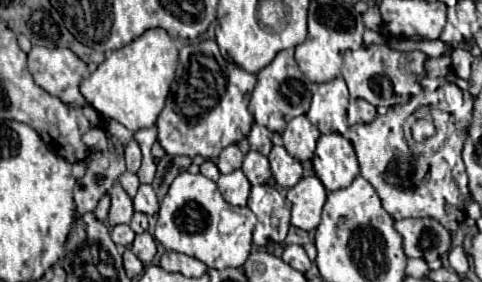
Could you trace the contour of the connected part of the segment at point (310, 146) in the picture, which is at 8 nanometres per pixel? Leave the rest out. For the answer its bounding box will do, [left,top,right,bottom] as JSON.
[282,115,320,163]

